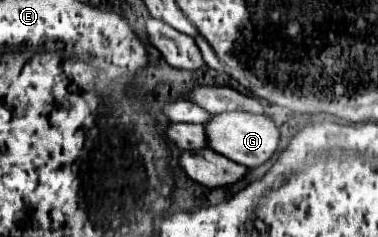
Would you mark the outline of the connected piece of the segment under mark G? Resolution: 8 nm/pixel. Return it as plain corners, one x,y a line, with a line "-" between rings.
222,111
222,113
214,113
210,115
204,123
204,133
206,133
206,143
210,145
210,149
214,149
216,153
232,159
238,165
244,167
258,167
264,161
268,161
272,157
272,153
276,151
278,145
278,129
276,125
270,121
268,115
264,113
250,113
250,111

